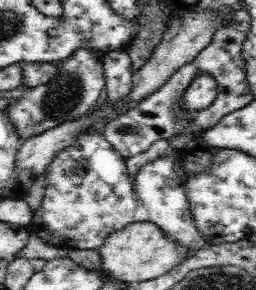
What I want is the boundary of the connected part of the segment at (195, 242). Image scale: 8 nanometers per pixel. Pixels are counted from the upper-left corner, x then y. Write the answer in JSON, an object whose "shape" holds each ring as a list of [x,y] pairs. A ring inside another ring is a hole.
{"shape":[[[163,155],[162,159],[145,163],[135,177],[134,193],[137,194],[138,202],[148,211],[147,220],[161,227],[169,238],[173,238],[179,244],[179,247],[183,247],[190,254],[198,249],[211,247],[208,240],[201,237],[195,227],[186,196],[185,183],[179,180],[175,172],[172,155]]]}

